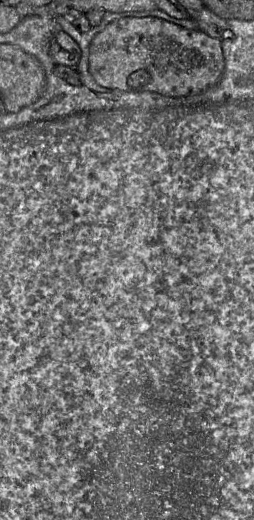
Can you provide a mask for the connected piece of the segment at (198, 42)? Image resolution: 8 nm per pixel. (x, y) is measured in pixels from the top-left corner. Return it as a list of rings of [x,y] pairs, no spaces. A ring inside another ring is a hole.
[[[156,17],[117,19],[95,35],[90,44],[89,71],[99,85],[110,89],[185,97],[216,85],[224,69],[220,39]]]

